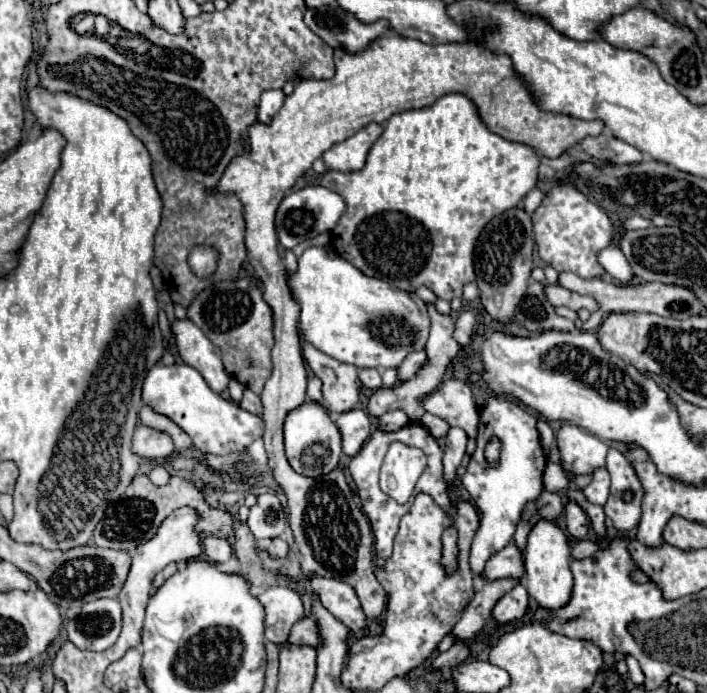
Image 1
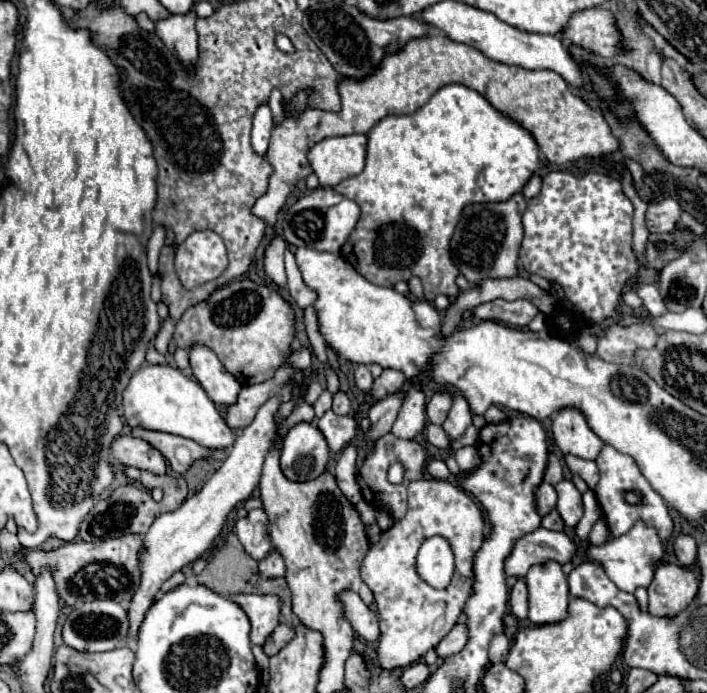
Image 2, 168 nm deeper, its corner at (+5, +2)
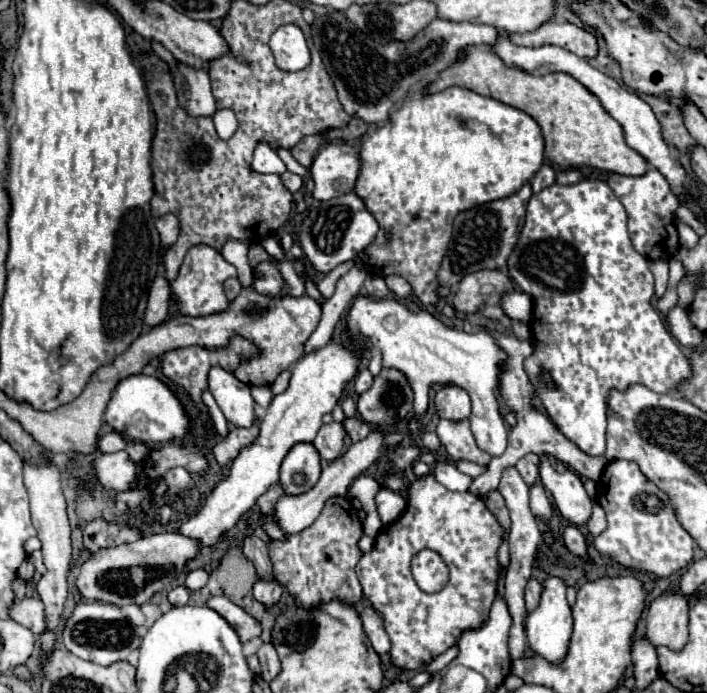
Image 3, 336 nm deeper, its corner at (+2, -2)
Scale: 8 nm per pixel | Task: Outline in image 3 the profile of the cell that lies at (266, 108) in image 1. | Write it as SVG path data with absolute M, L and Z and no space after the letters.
M264 140L258 142L256 150L254 150L254 162L252 162L252 168L256 172L262 172L262 174L284 174L286 172L286 166L284 162L278 158L278 154L270 148L270 144L266 144Z

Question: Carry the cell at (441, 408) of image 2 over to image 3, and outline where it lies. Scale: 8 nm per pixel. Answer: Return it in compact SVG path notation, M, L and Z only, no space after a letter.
M440 420L436 426L436 434L454 462L468 460L480 466L488 466L488 462L492 460L488 452L478 448L474 434L470 432L470 426L460 426L458 422L450 420Z

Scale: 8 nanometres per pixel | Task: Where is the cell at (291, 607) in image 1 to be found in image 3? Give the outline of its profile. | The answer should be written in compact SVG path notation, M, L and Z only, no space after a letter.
M214 596L206 604L212 610L216 610L218 614L222 614L234 626L234 630L238 632L238 636L240 636L242 642L248 642L248 640L258 638L262 634L262 624L254 616L250 616L244 608L240 608L234 602L230 602L228 598Z

